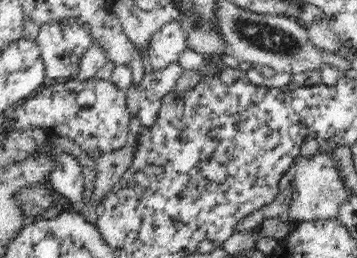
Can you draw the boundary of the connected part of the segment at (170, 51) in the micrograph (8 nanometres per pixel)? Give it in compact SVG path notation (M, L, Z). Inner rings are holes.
M179 21L166 23L150 40L149 64L153 69L163 70L177 63L180 54L188 48L187 39Z

